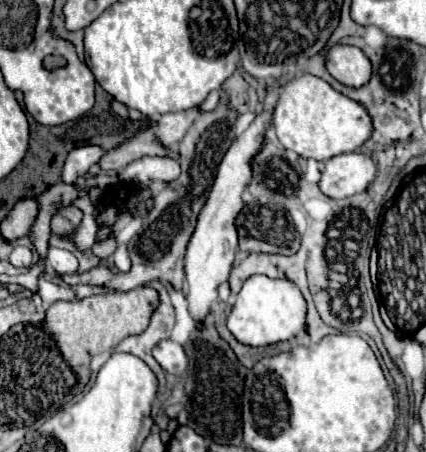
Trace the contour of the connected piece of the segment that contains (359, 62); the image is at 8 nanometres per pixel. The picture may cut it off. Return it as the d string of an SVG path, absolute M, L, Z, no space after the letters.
M335 44L325 56L325 66L335 80L347 86L359 88L371 78L371 62L355 46Z

